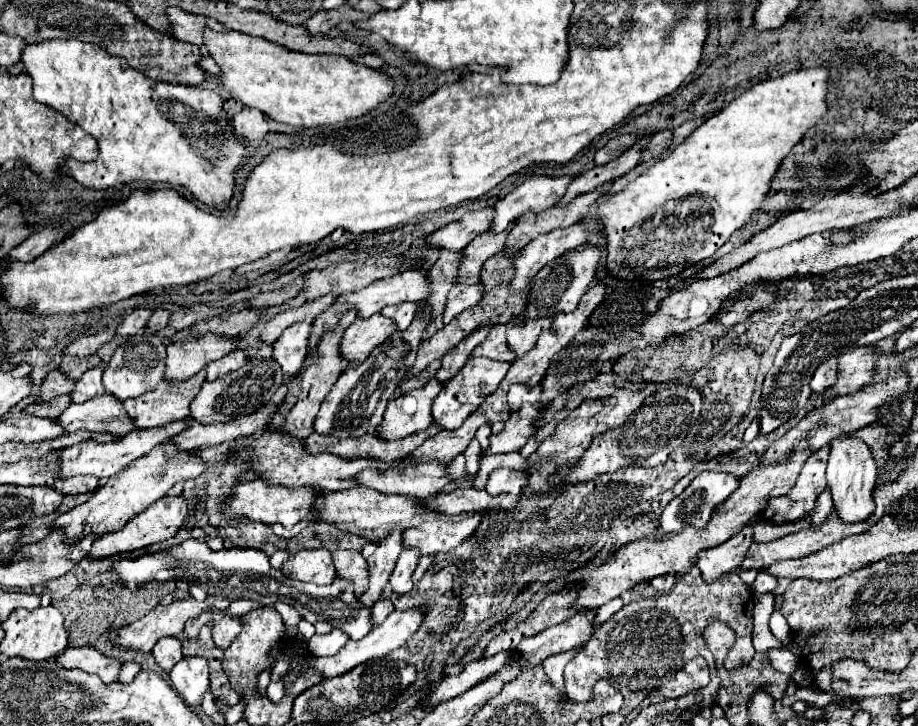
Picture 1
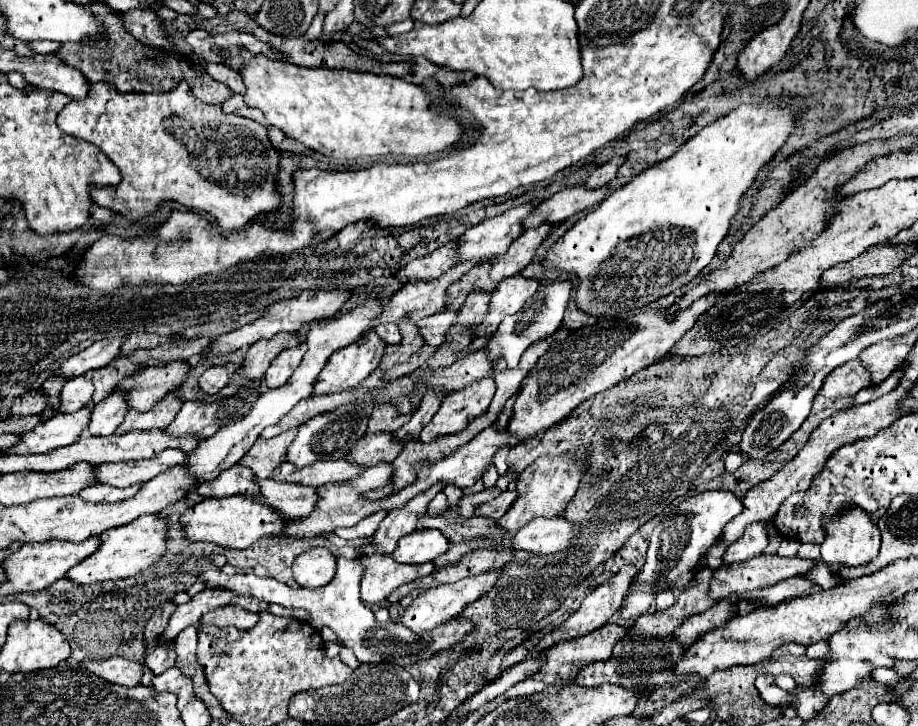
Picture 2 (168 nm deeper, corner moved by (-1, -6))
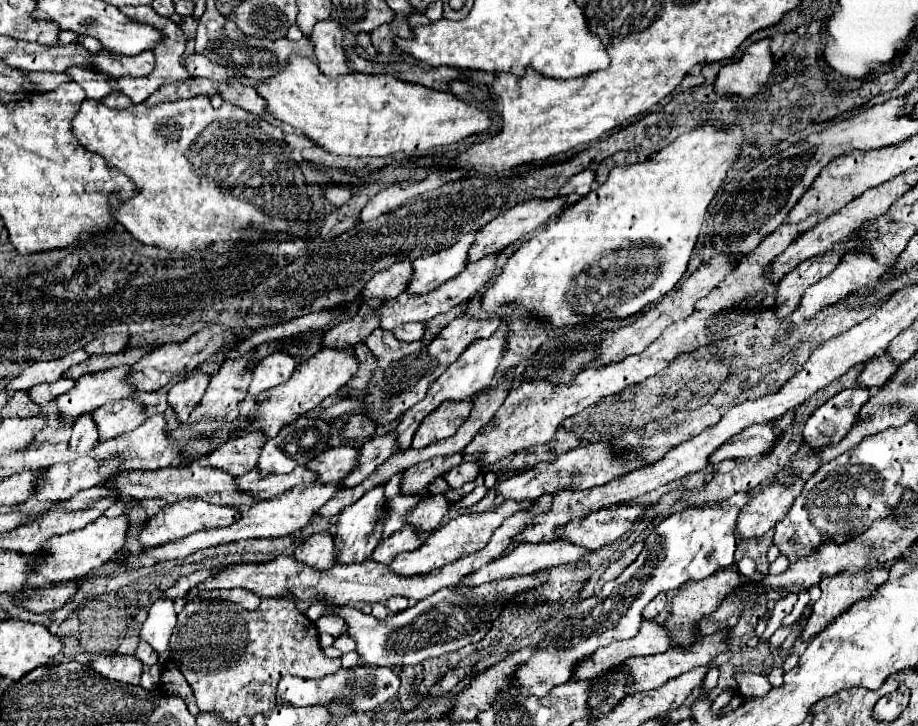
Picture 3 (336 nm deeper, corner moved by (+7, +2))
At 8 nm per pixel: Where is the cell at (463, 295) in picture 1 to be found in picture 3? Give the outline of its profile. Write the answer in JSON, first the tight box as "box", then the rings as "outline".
{"box":[392,322,424,342],"outline":[[[412,322],[412,324],[404,324],[404,326],[396,326],[396,330],[392,330],[392,334],[400,342],[416,342],[416,340],[422,340],[422,336],[424,336],[424,324]]]}

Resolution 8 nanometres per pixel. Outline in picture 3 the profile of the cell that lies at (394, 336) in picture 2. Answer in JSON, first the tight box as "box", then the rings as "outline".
{"box":[362,318,500,422],"outline":[[[456,318],[430,344],[424,342],[402,344],[394,338],[391,331],[376,328],[364,342],[372,352],[372,356],[378,358],[378,364],[376,364],[376,374],[372,374],[370,378],[370,388],[364,394],[362,414],[366,414],[372,422],[376,420],[394,422],[402,412],[406,412],[408,408],[412,408],[416,402],[424,398],[430,384],[466,350],[468,344],[480,338],[490,338],[498,326],[500,320]]]}

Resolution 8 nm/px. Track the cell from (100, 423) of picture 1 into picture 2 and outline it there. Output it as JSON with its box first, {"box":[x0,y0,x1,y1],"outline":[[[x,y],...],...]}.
{"box":[8,408,92,454],"outline":[[[80,408],[72,414],[56,414],[54,418],[38,424],[34,430],[22,434],[22,442],[18,446],[8,448],[10,454],[42,454],[56,450],[60,446],[74,444],[82,432],[88,428],[92,420],[92,410]]]}

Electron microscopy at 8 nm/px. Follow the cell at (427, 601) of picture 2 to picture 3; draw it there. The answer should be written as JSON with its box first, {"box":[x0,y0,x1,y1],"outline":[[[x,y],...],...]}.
{"box":[460,538,592,586],"outline":[[[564,538],[554,540],[554,542],[546,542],[546,544],[522,544],[516,550],[512,550],[512,554],[504,556],[504,558],[496,558],[490,564],[486,564],[482,570],[466,576],[460,580],[460,584],[464,586],[478,586],[484,582],[492,582],[492,580],[500,580],[500,578],[512,578],[512,576],[520,576],[520,574],[532,574],[544,568],[554,568],[554,566],[562,566],[562,564],[570,564],[570,562],[578,562],[580,558],[584,558],[586,554],[590,554],[592,550],[584,548],[584,546],[576,546]]]}

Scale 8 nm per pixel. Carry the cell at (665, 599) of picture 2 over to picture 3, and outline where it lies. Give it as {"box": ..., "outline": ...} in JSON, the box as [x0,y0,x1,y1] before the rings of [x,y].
{"box":[644,594,668,618],"outline":[[[658,594],[658,596],[646,606],[646,610],[644,610],[644,618],[656,618],[658,614],[662,614],[666,602],[668,602],[666,594]]]}

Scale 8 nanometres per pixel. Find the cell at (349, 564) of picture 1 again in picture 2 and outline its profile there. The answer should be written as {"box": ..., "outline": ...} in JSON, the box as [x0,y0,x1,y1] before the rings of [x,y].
{"box":[360,556,434,604],"outline":[[[360,556],[364,566],[362,574],[362,602],[378,604],[392,594],[402,584],[414,582],[414,578],[424,578],[434,572],[434,564],[400,564],[392,556]]]}

